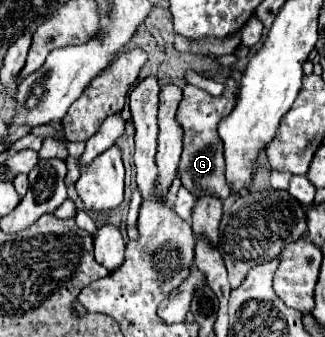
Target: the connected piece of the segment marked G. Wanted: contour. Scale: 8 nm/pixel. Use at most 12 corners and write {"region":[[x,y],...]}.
{"region":[[185,86],[177,178],[195,196],[229,198],[217,124],[235,108]]}

